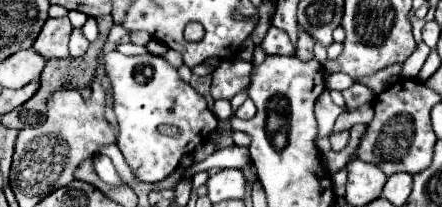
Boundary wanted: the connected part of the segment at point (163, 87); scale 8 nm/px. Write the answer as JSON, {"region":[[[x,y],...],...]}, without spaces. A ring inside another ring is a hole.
{"region":[[[111,50],[109,54],[103,54],[101,62],[113,86],[113,110],[119,122],[119,150],[143,182],[159,182],[167,178],[179,166],[183,154],[191,154],[199,144],[207,142],[209,134],[219,124],[217,116],[207,108],[207,100],[191,84],[183,82],[179,72],[161,56],[125,56],[119,50]],[[139,66],[149,66],[153,70],[149,80],[137,80],[135,72]],[[163,124],[177,126],[181,136],[165,136],[161,132]]]}

